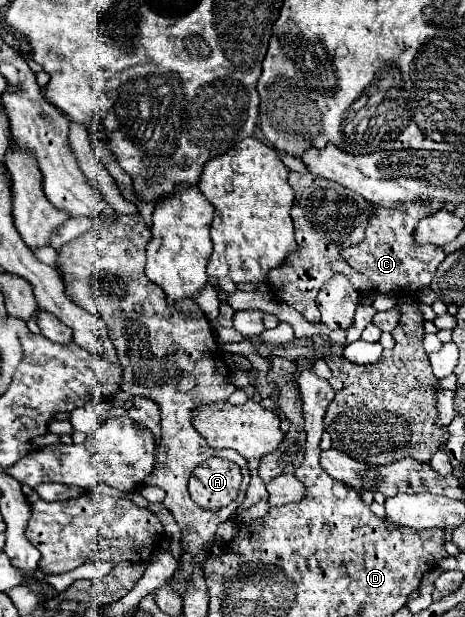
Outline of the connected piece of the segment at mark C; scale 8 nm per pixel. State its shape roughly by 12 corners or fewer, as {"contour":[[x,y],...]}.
{"contour":[[446,201],[372,205],[366,235],[342,249],[376,291],[414,297],[446,253],[416,245]]}

